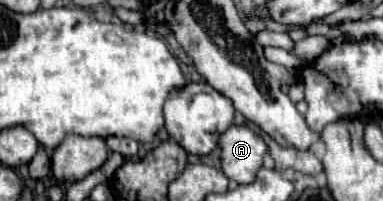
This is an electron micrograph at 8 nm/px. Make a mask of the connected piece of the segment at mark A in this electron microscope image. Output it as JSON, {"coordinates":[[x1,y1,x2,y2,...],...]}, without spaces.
{"coordinates":[[230,125,218,137,222,171,236,183,252,183,266,155,264,139,246,125]]}

